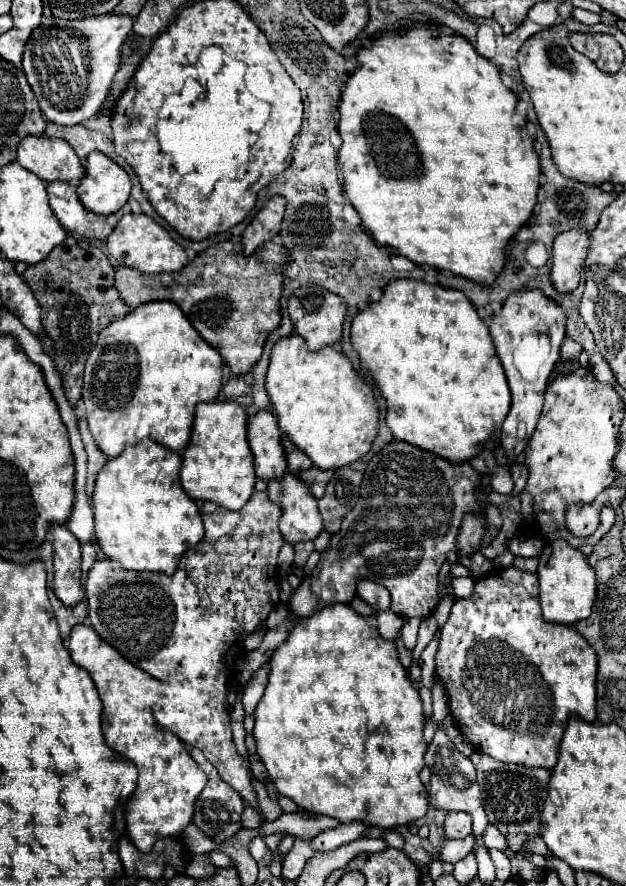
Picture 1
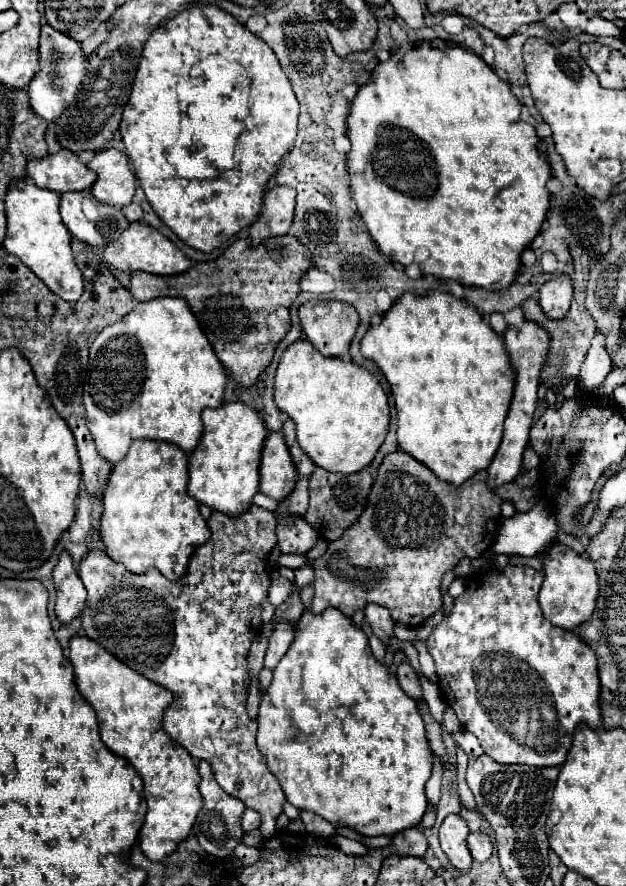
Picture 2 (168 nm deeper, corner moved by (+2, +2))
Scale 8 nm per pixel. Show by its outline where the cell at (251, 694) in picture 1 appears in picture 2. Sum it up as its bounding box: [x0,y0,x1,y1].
[265,624,293,670]

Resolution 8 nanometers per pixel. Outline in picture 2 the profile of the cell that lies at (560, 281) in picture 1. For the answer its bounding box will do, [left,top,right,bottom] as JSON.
[539,274,573,318]

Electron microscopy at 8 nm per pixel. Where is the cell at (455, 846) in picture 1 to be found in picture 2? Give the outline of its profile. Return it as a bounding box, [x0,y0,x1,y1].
[467,832,493,860]

